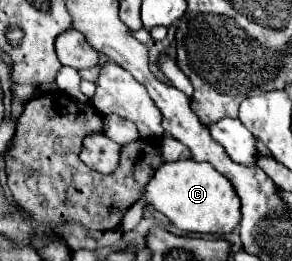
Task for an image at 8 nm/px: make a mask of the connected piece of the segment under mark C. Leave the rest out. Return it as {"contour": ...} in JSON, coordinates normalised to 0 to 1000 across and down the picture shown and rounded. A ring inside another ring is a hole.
{"contour":[[[592,617],[538,640],[524,686],[497,716],[497,755],[445,793],[421,828],[411,877],[449,885],[490,831],[497,782],[524,785],[538,808],[579,831],[579,847],[647,893],[709,893],[709,900],[771,900],[791,893],[825,847],[825,778],[798,709],[771,670],[757,670],[716,625],[675,617]]]}

